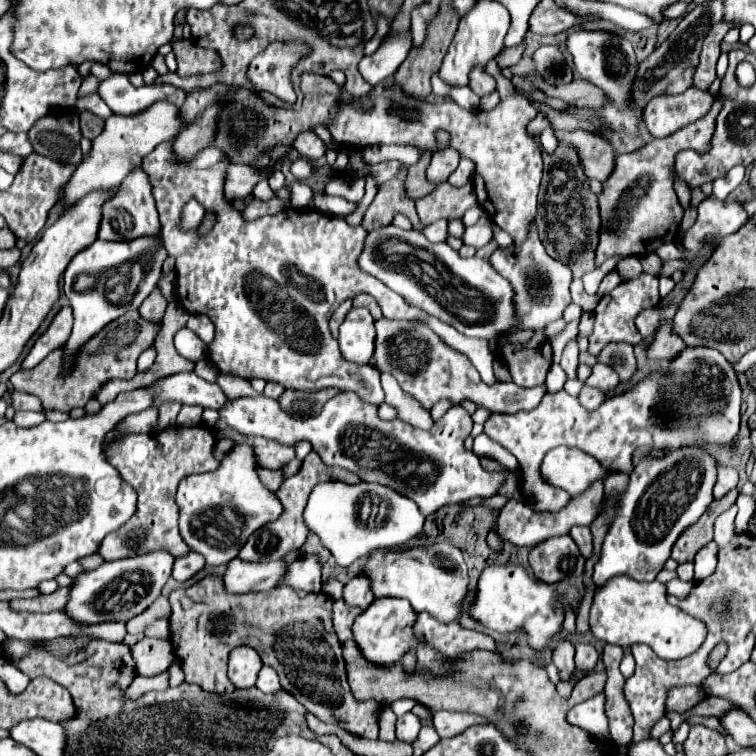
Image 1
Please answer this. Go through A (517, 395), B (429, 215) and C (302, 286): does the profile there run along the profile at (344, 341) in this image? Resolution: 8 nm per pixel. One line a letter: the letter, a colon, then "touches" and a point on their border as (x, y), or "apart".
A: touches (374, 341)
B: apart
C: touches (346, 359)

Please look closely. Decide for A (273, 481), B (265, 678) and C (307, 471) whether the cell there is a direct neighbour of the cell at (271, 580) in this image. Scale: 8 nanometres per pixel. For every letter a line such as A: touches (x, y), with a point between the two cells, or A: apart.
A: apart
B: apart
C: touches (258, 562)

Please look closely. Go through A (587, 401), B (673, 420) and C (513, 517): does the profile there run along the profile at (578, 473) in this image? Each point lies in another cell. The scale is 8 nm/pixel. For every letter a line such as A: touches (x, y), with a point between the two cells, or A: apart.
A: apart
B: touches (567, 447)
C: touches (586, 487)

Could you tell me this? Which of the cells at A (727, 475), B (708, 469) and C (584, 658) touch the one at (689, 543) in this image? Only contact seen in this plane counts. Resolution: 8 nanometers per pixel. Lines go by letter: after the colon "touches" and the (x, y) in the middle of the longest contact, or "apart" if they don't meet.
A: touches (726, 493)
B: touches (694, 523)
C: apart

